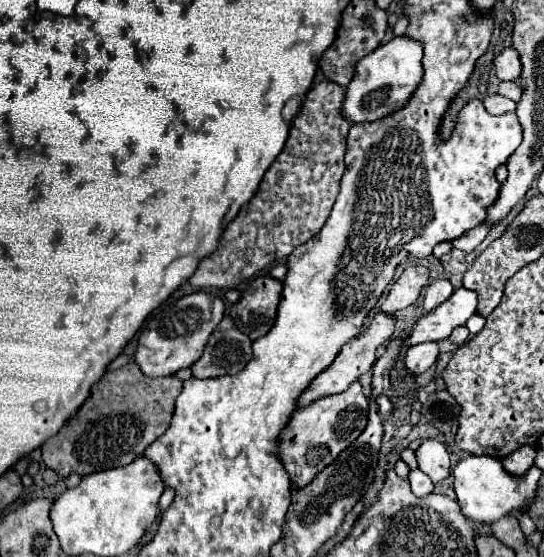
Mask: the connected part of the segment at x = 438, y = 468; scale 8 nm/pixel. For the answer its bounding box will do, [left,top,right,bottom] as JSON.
[416,439,450,483]

